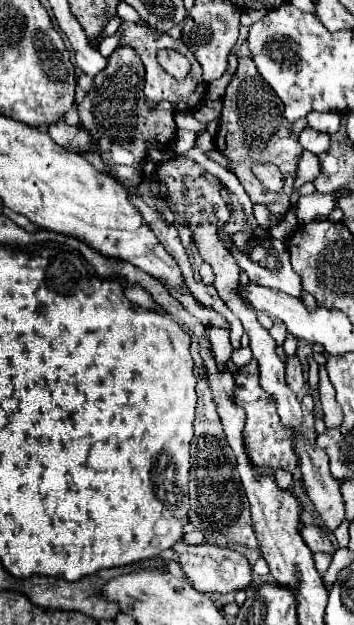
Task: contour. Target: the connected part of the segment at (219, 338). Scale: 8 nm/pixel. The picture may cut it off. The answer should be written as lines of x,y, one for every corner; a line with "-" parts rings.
210,327
208,339
210,339
210,351
216,359
218,371
230,370
228,361
232,359
232,351
234,351
234,347
230,343
230,333
220,327

